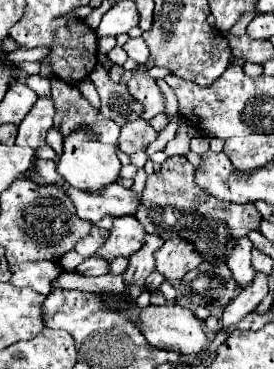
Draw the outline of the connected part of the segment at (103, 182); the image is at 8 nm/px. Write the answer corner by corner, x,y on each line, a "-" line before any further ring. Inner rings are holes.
78,128
72,136
64,138
64,152
58,160
58,174
70,186
84,190
84,192
90,192
90,194
98,194
106,186
114,184
120,178
120,168
122,168
122,162
116,156
114,144
100,144
92,130

